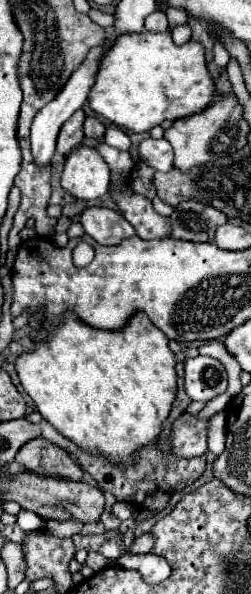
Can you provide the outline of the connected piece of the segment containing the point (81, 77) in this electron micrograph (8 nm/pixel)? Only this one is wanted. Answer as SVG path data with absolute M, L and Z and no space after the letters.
M107 39L105 45L93 49L93 51L87 55L87 59L83 61L83 65L73 73L73 77L69 77L67 85L61 89L61 93L55 97L55 101L47 103L47 105L37 113L37 117L33 119L33 125L31 125L31 153L33 153L33 161L37 161L37 167L39 167L39 169L51 165L51 159L53 159L53 155L55 155L55 141L57 141L59 129L61 129L61 125L63 125L77 109L83 107L83 103L85 103L85 99L87 99L87 93L89 93L89 89L91 89L91 85L93 85L93 81L95 81L97 61L101 59L101 53L105 51L105 47L107 47L111 41L113 41L113 39Z

